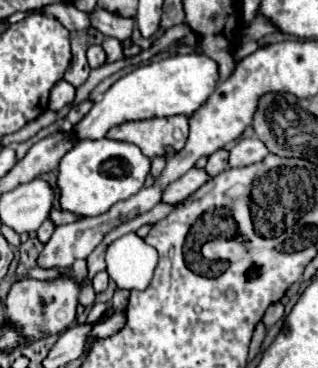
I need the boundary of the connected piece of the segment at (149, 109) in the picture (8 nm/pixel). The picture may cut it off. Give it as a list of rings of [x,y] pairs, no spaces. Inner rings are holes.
[[[200,53],[174,55],[160,61],[150,61],[132,69],[128,75],[120,77],[92,109],[70,127],[72,141],[82,139],[102,139],[108,129],[124,121],[142,121],[152,117],[170,117],[170,115],[192,115],[214,91],[218,81],[218,67],[212,59]]]

